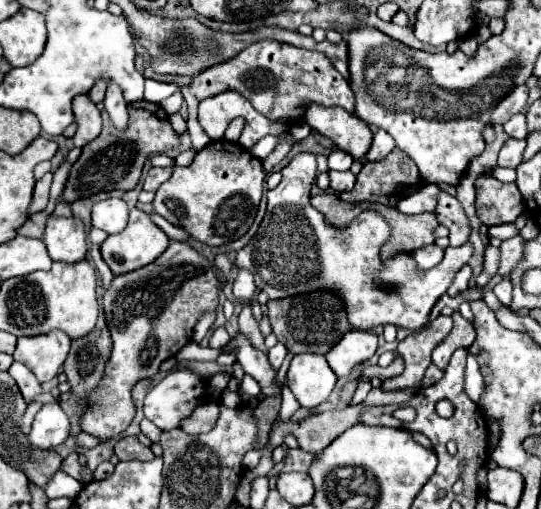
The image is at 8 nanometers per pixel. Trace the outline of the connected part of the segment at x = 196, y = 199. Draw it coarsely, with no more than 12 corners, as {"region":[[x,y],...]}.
{"region":[[239,143],[175,165],[153,213],[219,247],[243,237],[267,173]]}

